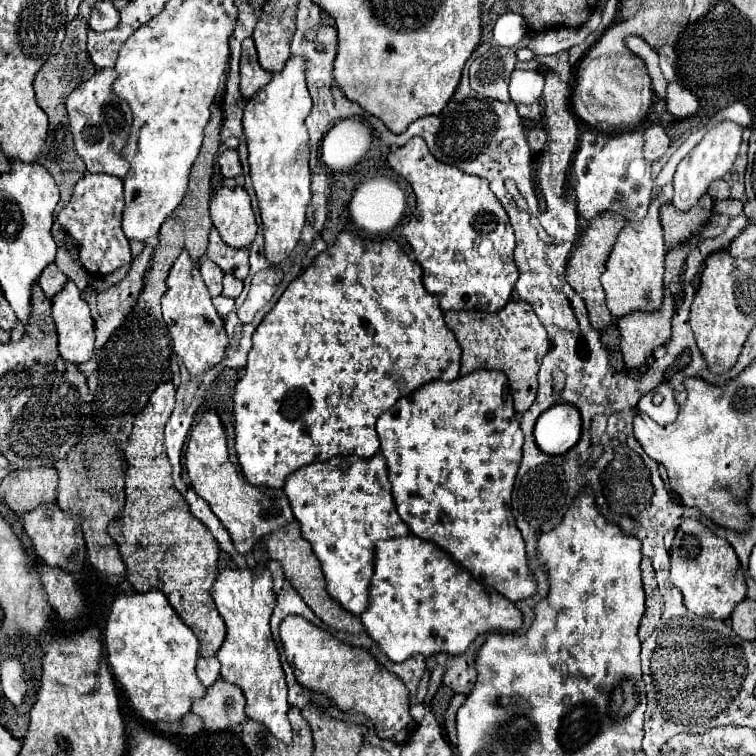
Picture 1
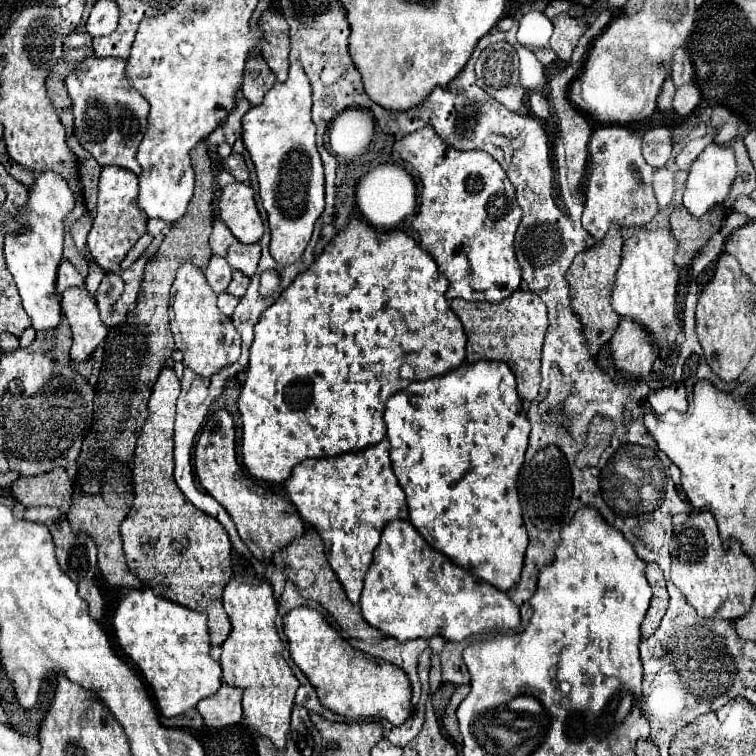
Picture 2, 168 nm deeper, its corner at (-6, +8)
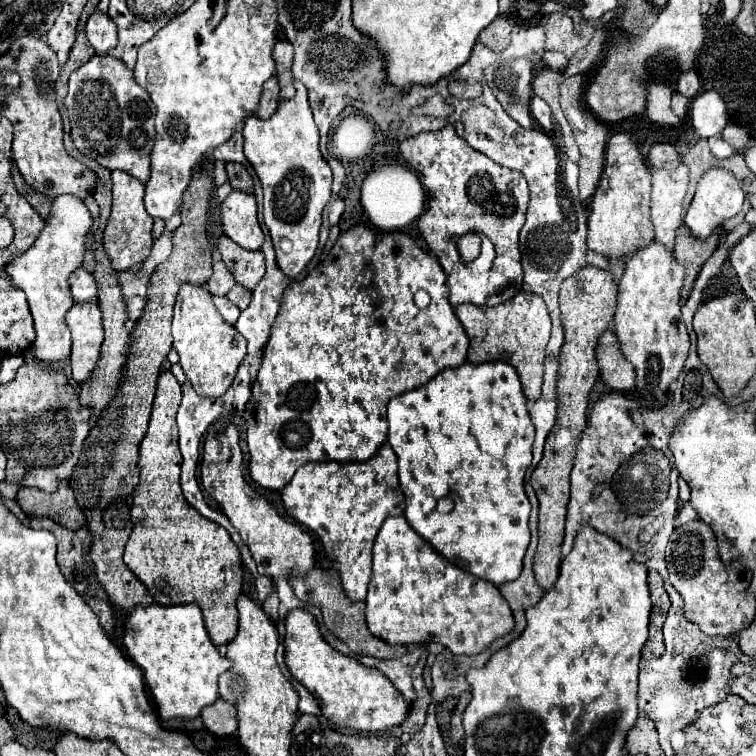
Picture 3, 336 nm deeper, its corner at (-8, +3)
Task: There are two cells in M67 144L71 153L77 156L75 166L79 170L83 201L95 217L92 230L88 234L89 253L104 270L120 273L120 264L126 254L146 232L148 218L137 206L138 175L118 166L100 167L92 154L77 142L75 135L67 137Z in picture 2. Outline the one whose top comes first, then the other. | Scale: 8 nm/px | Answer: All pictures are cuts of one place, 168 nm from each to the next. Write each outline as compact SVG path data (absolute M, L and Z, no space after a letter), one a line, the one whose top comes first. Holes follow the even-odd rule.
M75 135L67 137L67 144L73 155L77 156L75 166L79 170L79 177L83 189L83 201L86 208L96 215L99 177L102 167L96 162L90 152L87 152L75 139Z
M104 166L97 187L97 210L92 230L88 234L87 248L100 267L108 272L120 273L120 264L126 254L146 232L148 218L137 206L138 175L118 166Z

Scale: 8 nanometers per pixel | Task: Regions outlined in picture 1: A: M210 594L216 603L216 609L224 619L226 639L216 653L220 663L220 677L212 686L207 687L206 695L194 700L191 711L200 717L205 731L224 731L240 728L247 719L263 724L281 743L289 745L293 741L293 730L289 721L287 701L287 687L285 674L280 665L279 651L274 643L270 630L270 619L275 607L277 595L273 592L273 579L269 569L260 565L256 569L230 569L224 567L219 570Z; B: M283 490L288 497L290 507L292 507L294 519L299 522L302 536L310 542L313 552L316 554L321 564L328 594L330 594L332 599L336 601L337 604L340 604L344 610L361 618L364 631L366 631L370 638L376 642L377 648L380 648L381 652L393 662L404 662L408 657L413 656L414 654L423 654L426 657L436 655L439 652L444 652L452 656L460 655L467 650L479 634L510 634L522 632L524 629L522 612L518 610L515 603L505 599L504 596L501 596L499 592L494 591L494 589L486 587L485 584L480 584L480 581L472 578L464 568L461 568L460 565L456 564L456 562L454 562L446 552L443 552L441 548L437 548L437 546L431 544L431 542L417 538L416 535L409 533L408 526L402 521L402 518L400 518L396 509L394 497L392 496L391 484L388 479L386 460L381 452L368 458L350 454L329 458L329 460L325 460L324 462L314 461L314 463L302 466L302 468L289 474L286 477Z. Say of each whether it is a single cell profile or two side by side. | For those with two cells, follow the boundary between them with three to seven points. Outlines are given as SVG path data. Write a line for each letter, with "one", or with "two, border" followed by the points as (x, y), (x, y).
A: two, border (220, 676), (222, 679), (236, 685), (243, 693), (245, 700), (243, 711), (247, 718)
B: two, border (409, 533), (381, 539), (374, 546), (368, 602), (359, 615)

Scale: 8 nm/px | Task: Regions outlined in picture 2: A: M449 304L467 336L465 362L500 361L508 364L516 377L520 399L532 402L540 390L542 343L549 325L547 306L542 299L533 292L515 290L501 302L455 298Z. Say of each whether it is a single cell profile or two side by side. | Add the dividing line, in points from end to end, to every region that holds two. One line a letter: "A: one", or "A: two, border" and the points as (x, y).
A: one

